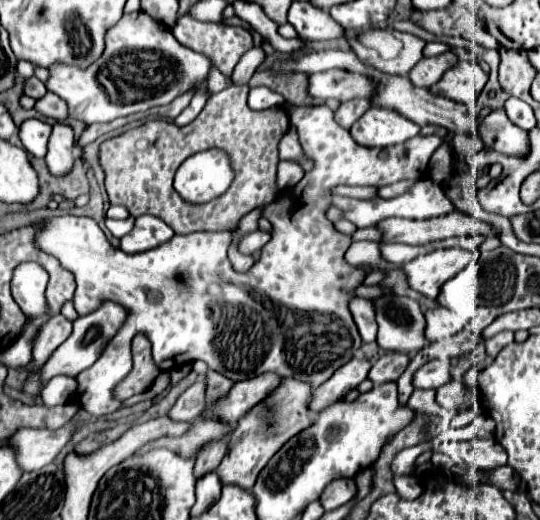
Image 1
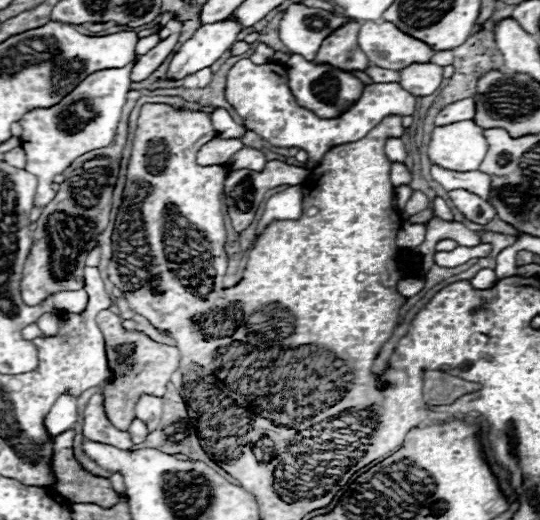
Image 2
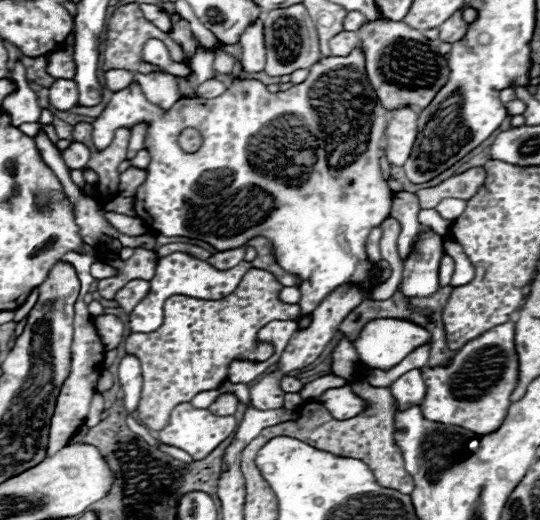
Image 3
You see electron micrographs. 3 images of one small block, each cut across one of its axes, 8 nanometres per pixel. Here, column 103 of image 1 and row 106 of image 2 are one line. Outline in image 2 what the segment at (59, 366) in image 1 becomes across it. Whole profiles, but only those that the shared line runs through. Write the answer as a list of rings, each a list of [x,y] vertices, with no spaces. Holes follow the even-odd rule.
[[[290,56],[288,64],[288,82],[290,82],[290,90],[294,94],[294,98],[298,100],[300,106],[312,110],[316,116],[320,118],[338,118],[342,112],[346,112],[354,102],[358,102],[358,98],[364,92],[364,84],[348,74],[348,72],[340,72],[338,68],[332,68],[328,64],[308,64],[308,60],[304,60],[302,56]]]

